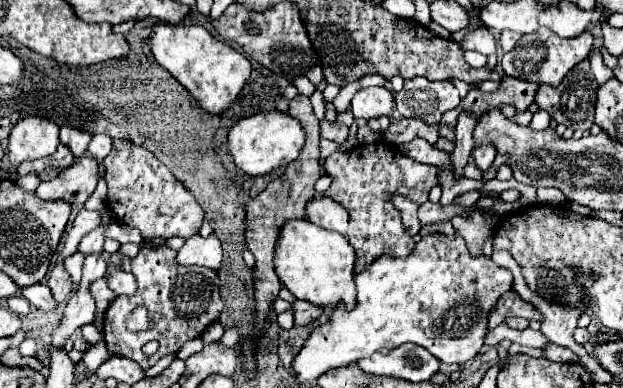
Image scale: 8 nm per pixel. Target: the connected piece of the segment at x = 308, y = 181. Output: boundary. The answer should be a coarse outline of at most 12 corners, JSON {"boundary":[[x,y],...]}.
{"boundary":[[308,96],[288,114],[306,144],[284,174],[246,206],[256,322],[282,286],[272,266],[278,228],[306,218],[320,178],[320,122]]}

